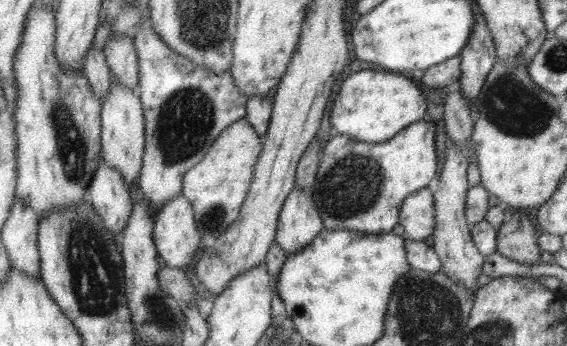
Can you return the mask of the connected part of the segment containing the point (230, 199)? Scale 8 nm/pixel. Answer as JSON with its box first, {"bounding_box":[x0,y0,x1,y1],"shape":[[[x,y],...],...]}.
{"bounding_box":[183,117,263,247],"shape":[[[244,117],[227,127],[210,146],[200,163],[183,175],[183,191],[195,211],[195,220],[200,233],[201,246],[215,247],[216,240],[226,233],[240,215],[246,199],[259,156],[262,153],[263,139]]]}

